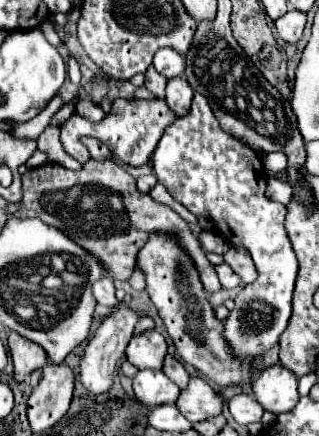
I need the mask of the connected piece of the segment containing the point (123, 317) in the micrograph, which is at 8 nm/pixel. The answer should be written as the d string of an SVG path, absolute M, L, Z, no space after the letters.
M126 305L118 307L110 317L106 317L100 327L96 329L96 335L94 339L90 339L86 351L84 351L84 357L82 357L82 363L80 363L80 381L82 385L92 391L92 393L106 393L110 387L112 387L112 373L116 369L116 363L118 359L124 355L126 351L126 345L130 343L132 339L132 331L138 323L138 319L142 317L140 311L136 309L130 309Z

